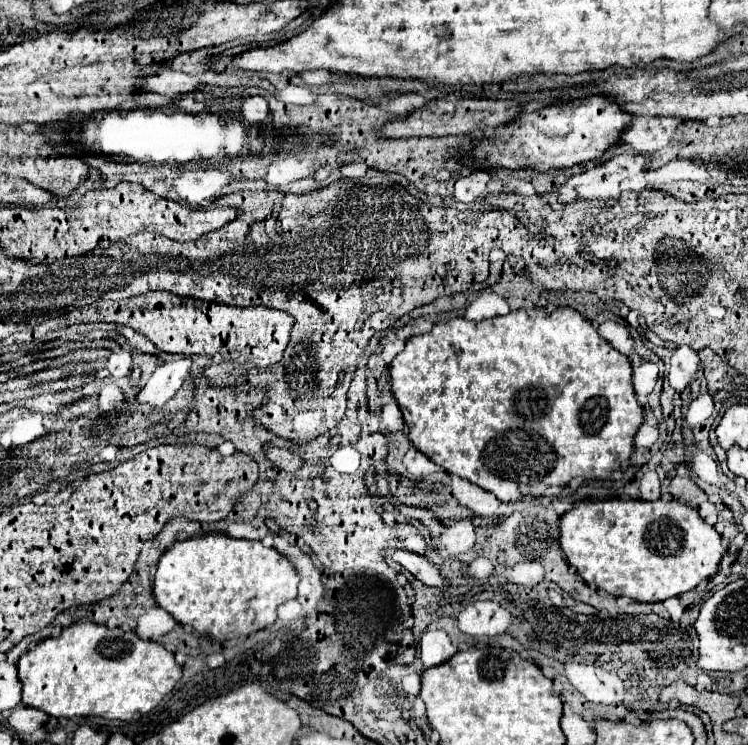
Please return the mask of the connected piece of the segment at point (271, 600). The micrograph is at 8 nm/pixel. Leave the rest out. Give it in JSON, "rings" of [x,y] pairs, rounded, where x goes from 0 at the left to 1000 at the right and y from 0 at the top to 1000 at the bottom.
{"rings":[[[278,715],[254,721],[249,726],[235,726],[211,753],[206,772],[206,801],[217,817],[222,817],[238,836],[257,842],[270,855],[305,858],[316,850],[334,852],[369,834],[369,817],[385,804],[396,801],[396,785],[401,780],[398,766],[372,742],[366,734],[353,734],[348,726],[313,723],[299,715]]]}

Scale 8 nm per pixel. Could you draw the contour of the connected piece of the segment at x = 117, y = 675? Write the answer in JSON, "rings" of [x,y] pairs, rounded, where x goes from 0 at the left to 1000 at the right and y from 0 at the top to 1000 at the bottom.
{"rings":[[[104,834],[88,842],[80,855],[64,855],[24,887],[24,909],[29,914],[29,944],[48,949],[70,962],[139,962],[139,965],[187,965],[201,957],[241,914],[243,895],[233,887],[233,877],[217,863],[187,858],[179,847],[163,850],[126,834]]]}

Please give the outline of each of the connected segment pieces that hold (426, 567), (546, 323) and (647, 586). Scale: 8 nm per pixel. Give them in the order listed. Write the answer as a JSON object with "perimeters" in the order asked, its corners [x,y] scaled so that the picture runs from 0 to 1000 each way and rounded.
{"perimeters":[[[[521,740],[521,748],[527,753],[532,753],[540,764],[545,764],[556,777],[561,777],[567,785],[575,788],[586,788],[586,791],[596,791],[599,783],[594,780],[594,774],[586,766],[586,758],[580,758],[578,753],[572,753],[564,745],[556,742],[545,742],[545,740]]],[[[746,412],[746,415],[741,415],[735,423],[730,423],[730,417],[725,417],[725,415],[717,415],[717,417],[711,417],[711,420],[703,420],[701,415],[693,415],[693,417],[682,417],[682,420],[674,423],[674,426],[660,426],[660,428],[647,428],[647,431],[626,431],[626,428],[620,428],[620,426],[610,426],[610,428],[602,428],[599,434],[583,434],[575,447],[567,447],[567,450],[559,450],[559,452],[551,452],[551,455],[543,458],[543,466],[540,466],[540,468],[527,479],[527,485],[521,487],[521,503],[524,503],[524,509],[527,509],[527,514],[524,514],[524,528],[527,528],[532,544],[535,544],[537,554],[540,554],[540,565],[543,565],[544,576],[548,576],[545,587],[548,587],[548,592],[553,595],[553,600],[556,600],[559,605],[564,605],[570,613],[575,613],[583,624],[588,624],[588,627],[591,627],[594,632],[599,632],[602,638],[612,638],[612,640],[618,640],[618,643],[626,643],[628,648],[634,648],[634,651],[639,651],[639,654],[660,662],[660,664],[663,664],[668,672],[674,672],[674,675],[695,672],[695,670],[703,667],[703,664],[725,667],[733,654],[754,654],[754,651],[759,651],[767,640],[816,643],[818,632],[829,630],[829,624],[842,616],[845,603],[848,603],[848,584],[850,584],[850,579],[856,576],[858,565],[861,565],[858,546],[856,546],[856,541],[850,538],[850,528],[848,528],[848,519],[845,519],[845,490],[842,490],[842,482],[840,482],[837,477],[832,477],[829,471],[824,471],[816,460],[810,460],[810,458],[799,450],[799,444],[794,442],[794,436],[791,436],[789,431],[783,431],[773,417],[767,417],[767,415],[762,415],[762,412]]],[[[810,670],[810,672],[773,672],[765,686],[749,697],[749,734],[773,772],[797,791],[807,791],[821,801],[842,801],[848,807],[880,809],[925,793],[939,780],[960,769],[968,742],[960,713],[941,702],[930,683],[896,670],[848,672],[848,670]]]]}

